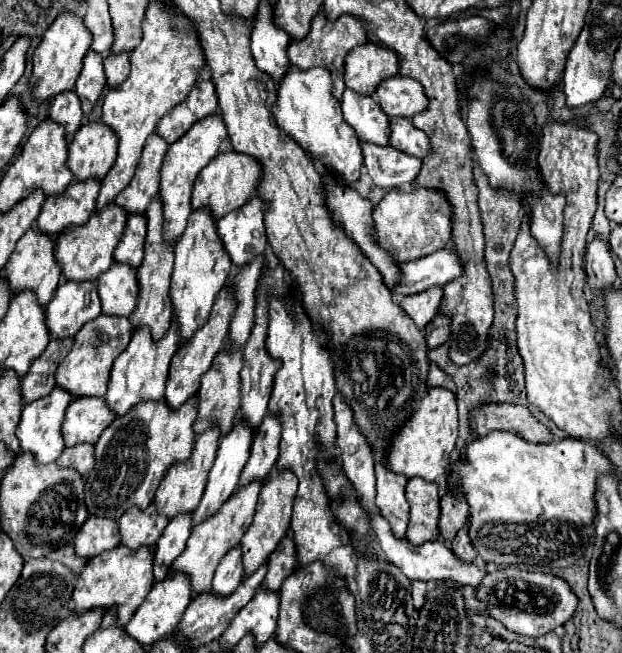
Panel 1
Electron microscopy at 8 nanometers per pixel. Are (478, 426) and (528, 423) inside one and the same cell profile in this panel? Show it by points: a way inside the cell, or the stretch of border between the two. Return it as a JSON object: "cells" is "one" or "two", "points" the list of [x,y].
{"cells":"one","points":[[485,409],[528,422]]}

